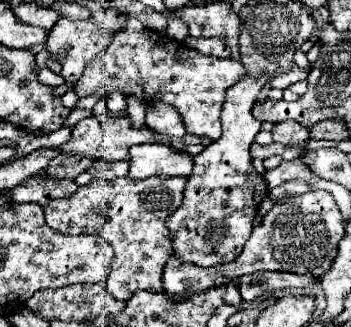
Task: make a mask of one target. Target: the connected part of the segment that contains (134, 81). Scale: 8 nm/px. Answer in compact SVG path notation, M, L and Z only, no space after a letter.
M129 16L125 28L115 32L111 44L93 58L91 66L75 84L73 92L79 98L99 92L103 92L103 96L111 92L131 92L143 106L165 102L181 114L189 134L219 140L219 114L225 102L225 90L233 86L243 74L245 66L241 66L239 60L219 60L213 56L205 56L193 48L187 48L183 42L177 44L177 40L169 40L165 34L145 28L137 18Z

